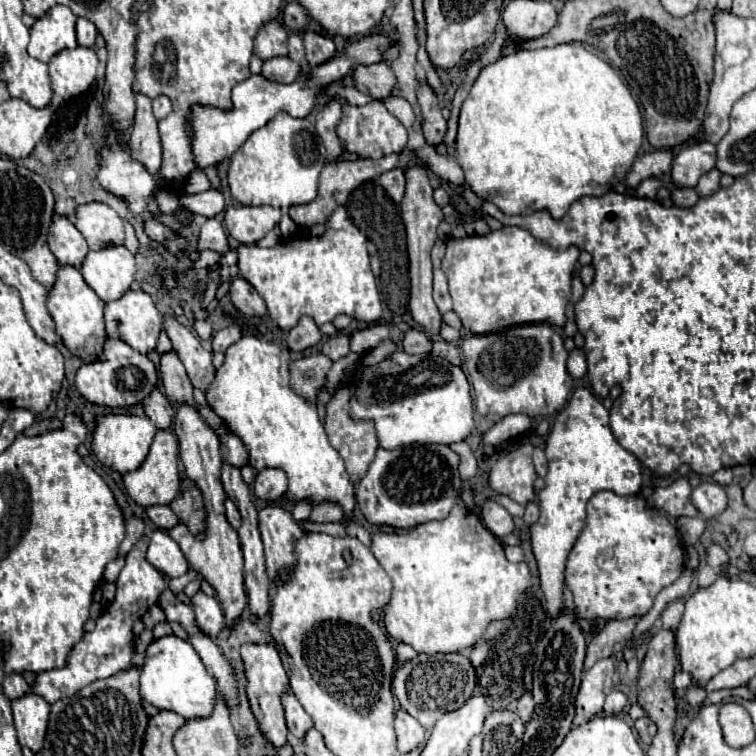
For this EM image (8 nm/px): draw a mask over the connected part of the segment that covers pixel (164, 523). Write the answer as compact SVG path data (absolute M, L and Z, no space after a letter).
M153 505L153 507L147 507L145 509L145 513L147 513L147 517L157 525L157 527L161 527L161 529L171 529L171 527L175 527L179 521L177 521L177 515L167 507L167 505Z

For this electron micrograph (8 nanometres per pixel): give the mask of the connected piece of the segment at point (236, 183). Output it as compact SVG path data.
M279 113L265 127L253 131L233 153L227 181L231 195L243 205L305 205L317 197L317 181L325 161L325 147L313 123Z

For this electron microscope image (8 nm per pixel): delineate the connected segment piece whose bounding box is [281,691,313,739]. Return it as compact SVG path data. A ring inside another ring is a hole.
M291 691L283 693L281 701L283 701L283 709L285 709L285 719L287 719L289 733L293 733L295 737L303 739L303 735L307 733L307 729L313 727L311 717L305 713L305 709L301 707L301 703L297 701L297 697Z

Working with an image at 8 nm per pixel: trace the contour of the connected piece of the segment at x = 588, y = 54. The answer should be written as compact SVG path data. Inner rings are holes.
M571 42L557 47L543 47L543 49L519 49L513 55L499 57L495 63L487 65L477 81L471 87L469 97L461 105L461 117L459 117L459 131L455 139L455 152L461 169L465 171L465 183L475 191L477 197L495 203L505 215L521 215L529 211L547 211L553 219L561 219L573 201L577 201L583 195L603 195L605 183L607 191L611 189L611 183L621 181L641 147L643 141L643 125L641 125L641 113L637 103L633 101L629 87L621 81L621 77L615 73L615 69L595 54L595 47L588 43Z

